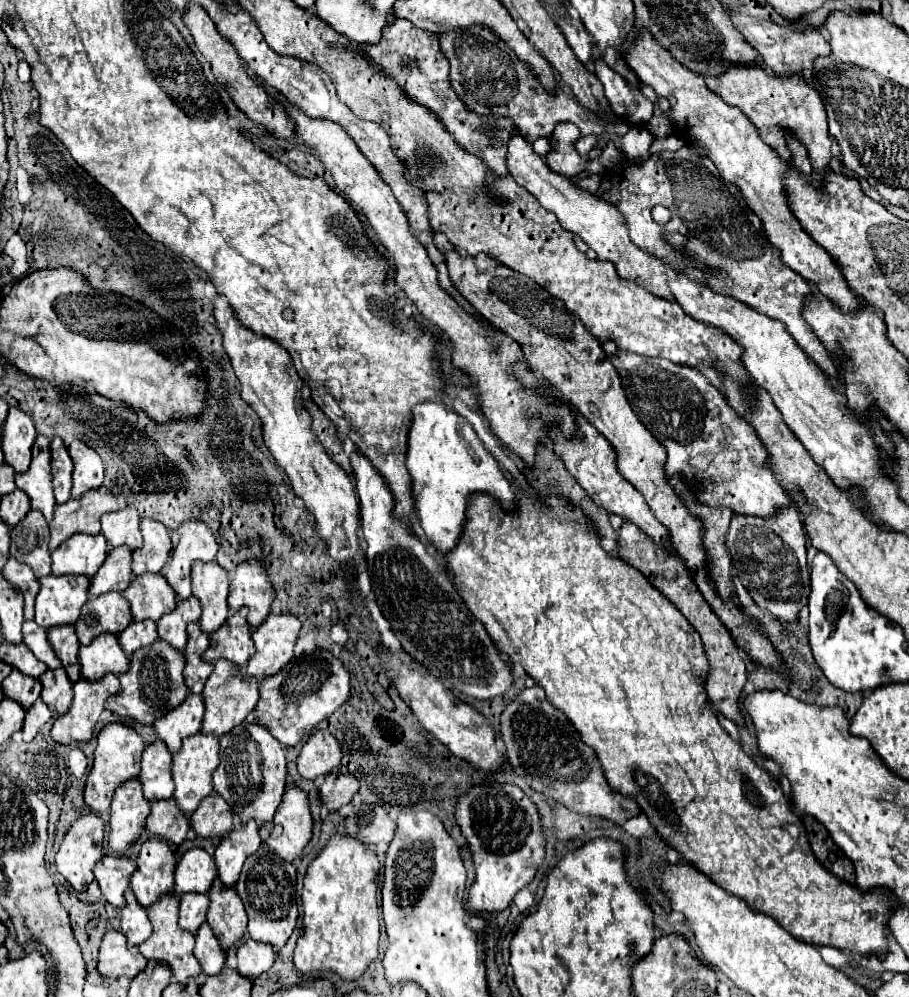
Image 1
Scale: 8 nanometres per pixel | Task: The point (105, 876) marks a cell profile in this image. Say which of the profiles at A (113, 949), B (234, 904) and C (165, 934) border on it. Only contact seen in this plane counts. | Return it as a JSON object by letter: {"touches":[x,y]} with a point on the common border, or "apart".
{"A":"apart","B":"apart","C":"apart"}

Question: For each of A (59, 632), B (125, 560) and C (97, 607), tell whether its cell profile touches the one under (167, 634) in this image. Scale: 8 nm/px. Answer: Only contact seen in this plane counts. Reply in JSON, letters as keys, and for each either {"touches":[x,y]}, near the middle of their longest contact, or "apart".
{"A":"apart","B":"apart","C":"apart"}

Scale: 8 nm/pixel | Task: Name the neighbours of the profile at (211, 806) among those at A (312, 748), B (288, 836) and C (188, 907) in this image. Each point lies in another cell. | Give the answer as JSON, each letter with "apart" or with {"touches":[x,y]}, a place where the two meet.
{"A":"apart","B":"apart","C":"apart"}

